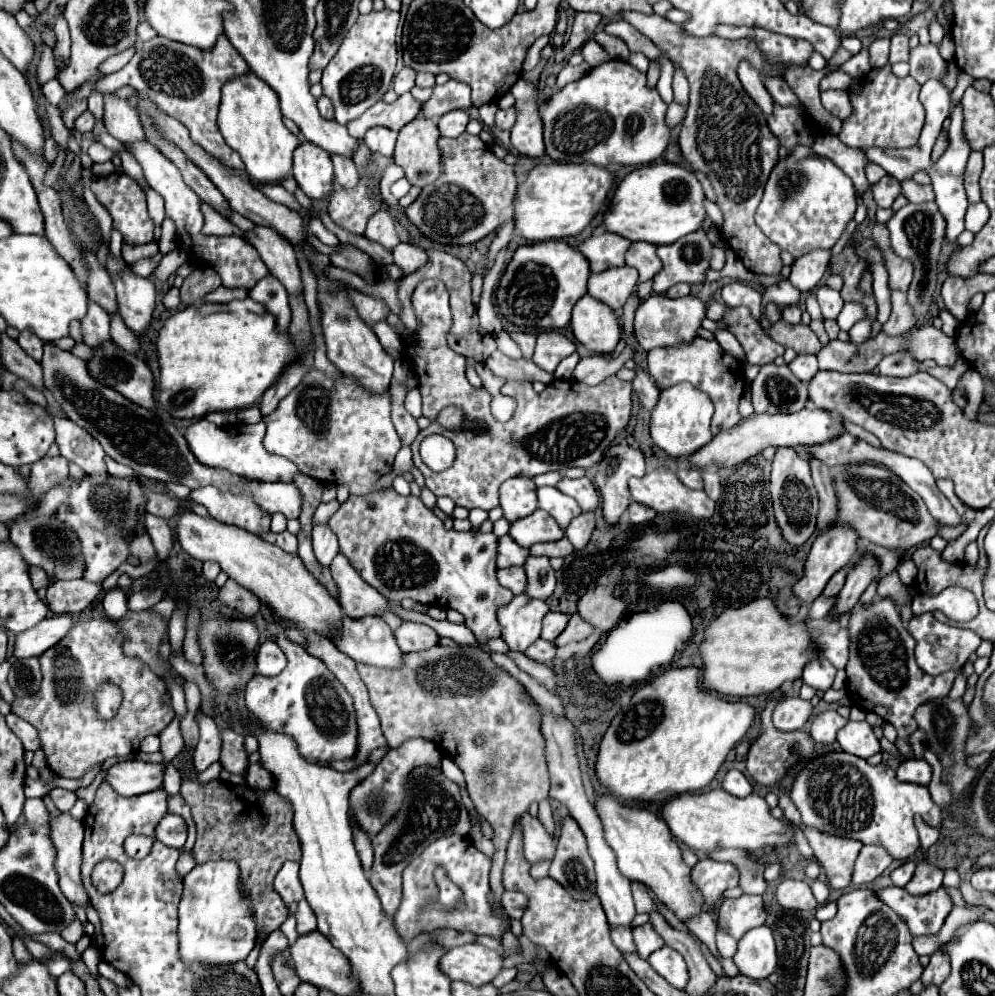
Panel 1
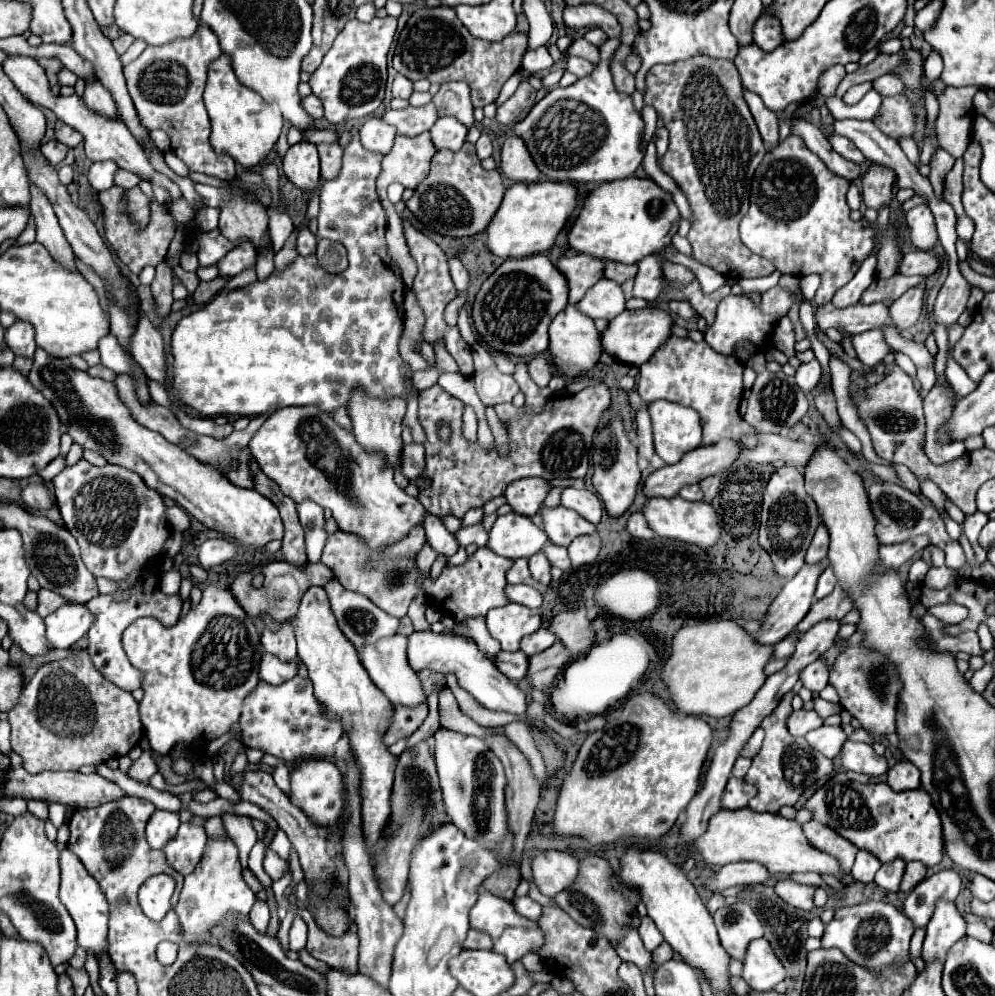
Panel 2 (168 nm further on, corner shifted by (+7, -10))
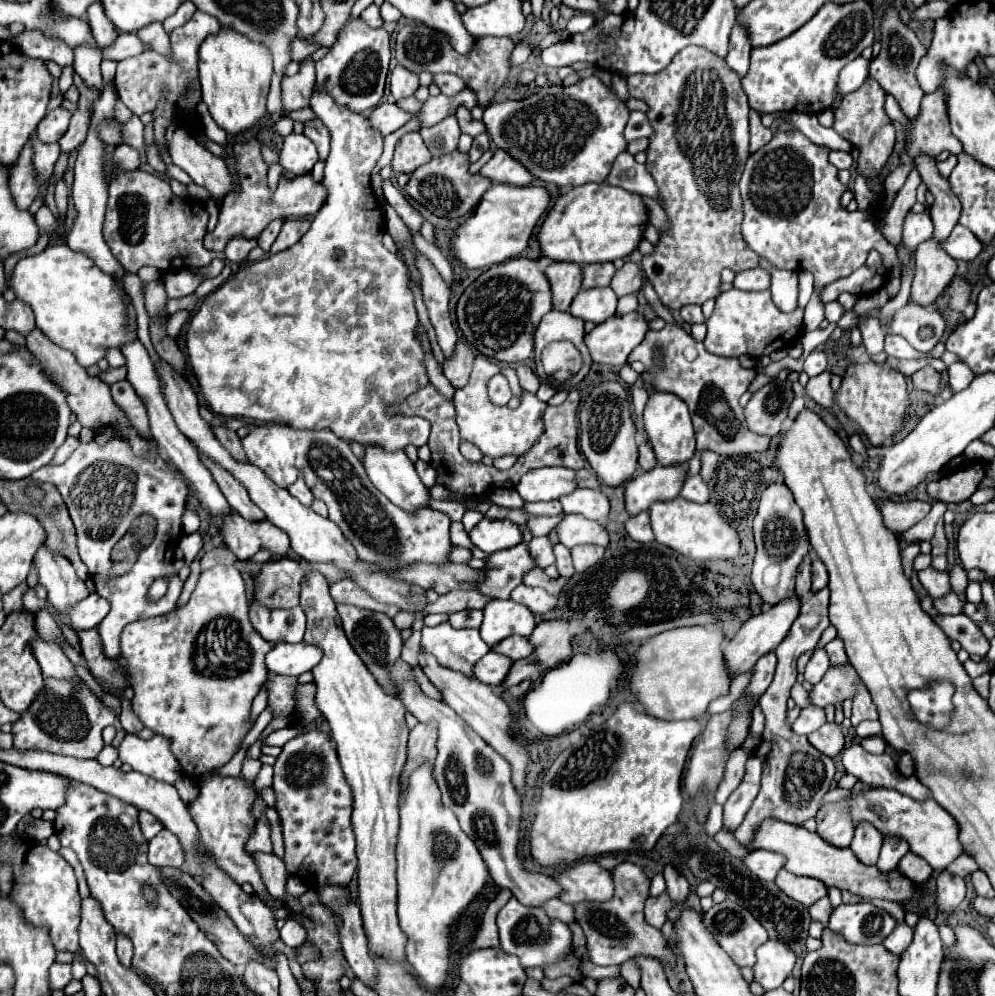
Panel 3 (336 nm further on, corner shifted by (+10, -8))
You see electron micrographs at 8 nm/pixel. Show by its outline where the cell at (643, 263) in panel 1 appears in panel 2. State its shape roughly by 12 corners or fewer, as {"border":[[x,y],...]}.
{"border":[[608,261],[604,277],[616,283],[632,279],[636,265]]}

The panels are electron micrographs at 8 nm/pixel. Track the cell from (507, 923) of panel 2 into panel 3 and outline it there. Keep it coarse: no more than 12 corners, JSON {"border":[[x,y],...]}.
{"border":[[515,897],[497,913],[501,949],[523,967],[567,955],[571,931]]}

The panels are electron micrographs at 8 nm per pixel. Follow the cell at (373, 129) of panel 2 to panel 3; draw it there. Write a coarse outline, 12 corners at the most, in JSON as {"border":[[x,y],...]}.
{"border":[[381,103],[369,115],[371,127],[389,135],[411,119],[395,103]]}

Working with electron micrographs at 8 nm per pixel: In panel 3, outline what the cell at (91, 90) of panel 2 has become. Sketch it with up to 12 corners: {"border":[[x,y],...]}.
{"border":[[75,49],[75,73],[87,87],[103,91],[101,57],[95,49]]}

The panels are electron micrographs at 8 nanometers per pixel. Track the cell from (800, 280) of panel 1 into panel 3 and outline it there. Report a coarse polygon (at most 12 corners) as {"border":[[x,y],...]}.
{"border":[[731,289],[705,323],[713,355],[763,357],[799,337],[801,309]]}

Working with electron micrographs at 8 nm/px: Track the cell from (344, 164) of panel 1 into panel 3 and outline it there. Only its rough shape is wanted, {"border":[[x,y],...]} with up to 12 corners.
{"border":[[319,119],[305,123],[305,135],[315,143],[319,161],[329,155],[329,129]]}

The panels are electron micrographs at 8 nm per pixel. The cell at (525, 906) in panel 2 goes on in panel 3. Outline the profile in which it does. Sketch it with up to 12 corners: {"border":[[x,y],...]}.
{"border":[[549,899],[541,905],[549,917],[565,921],[575,921],[573,907]]}

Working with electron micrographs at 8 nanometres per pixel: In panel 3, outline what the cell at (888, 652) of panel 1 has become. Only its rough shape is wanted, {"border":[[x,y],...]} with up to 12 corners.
{"border":[[849,663],[831,665],[813,705],[851,699],[853,727],[877,719],[869,691]]}

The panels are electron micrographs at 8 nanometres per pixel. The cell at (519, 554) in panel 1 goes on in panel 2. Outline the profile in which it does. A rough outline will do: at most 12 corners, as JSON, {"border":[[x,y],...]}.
{"border":[[516,559],[508,571],[508,583],[524,583],[538,589],[542,595],[542,587],[532,579],[528,571],[528,559]]}

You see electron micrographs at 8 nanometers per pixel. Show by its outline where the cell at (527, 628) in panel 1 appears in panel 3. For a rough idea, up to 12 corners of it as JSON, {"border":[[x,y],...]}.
{"border":[[513,599],[489,601],[481,637],[491,649],[529,637],[533,613]]}

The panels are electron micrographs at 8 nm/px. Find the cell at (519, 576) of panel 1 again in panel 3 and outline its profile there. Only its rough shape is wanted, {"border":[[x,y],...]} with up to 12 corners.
{"border":[[515,587],[511,599],[539,615],[557,603],[545,589]]}

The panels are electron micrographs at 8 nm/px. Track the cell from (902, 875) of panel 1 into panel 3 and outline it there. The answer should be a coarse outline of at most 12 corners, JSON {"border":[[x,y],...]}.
{"border":[[885,839],[877,869],[891,873],[909,851],[903,839]]}

